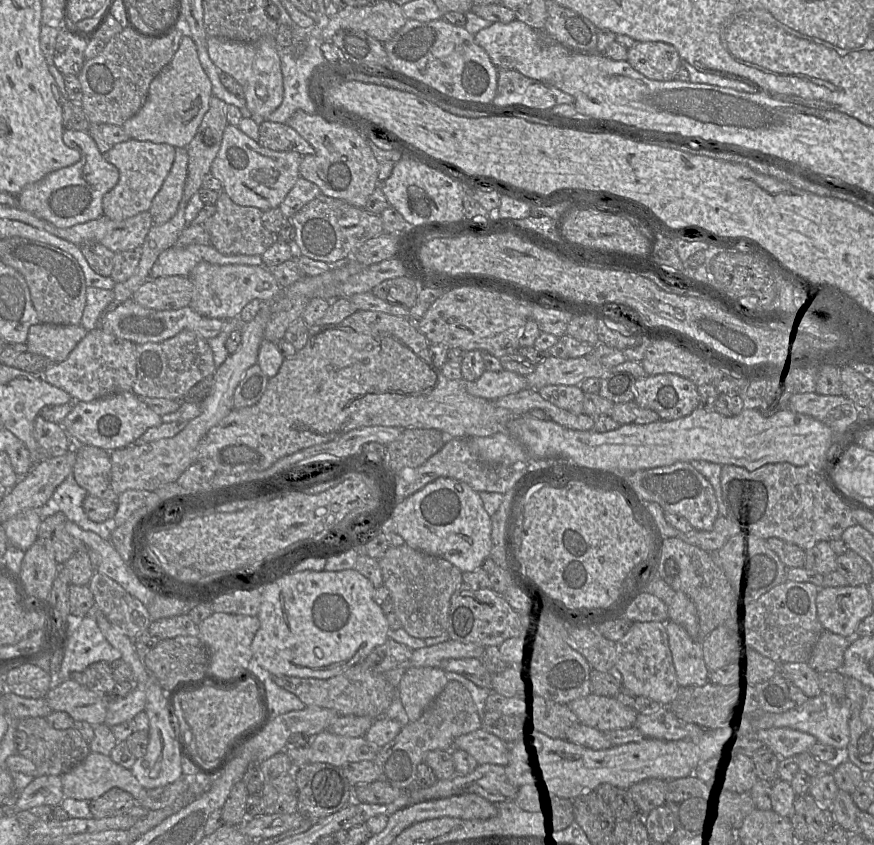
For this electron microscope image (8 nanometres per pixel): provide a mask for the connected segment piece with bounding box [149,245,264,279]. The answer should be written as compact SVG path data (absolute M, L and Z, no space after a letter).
M212 245L169 247L159 255L150 271L149 279L169 276L188 276L200 262L216 265L247 265L264 267L259 255L223 255Z

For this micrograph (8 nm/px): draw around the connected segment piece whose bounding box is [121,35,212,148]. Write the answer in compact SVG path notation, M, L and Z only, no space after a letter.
M184 35L172 60L151 81L139 111L121 126L132 139L186 148L209 109L212 85L198 58L190 35Z

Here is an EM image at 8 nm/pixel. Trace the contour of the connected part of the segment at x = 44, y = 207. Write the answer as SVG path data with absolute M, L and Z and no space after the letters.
M65 129L62 139L67 147L79 151L80 160L27 185L17 195L17 199L24 210L36 217L44 219L58 228L70 228L103 215L103 196L118 183L119 171L105 160L88 131Z

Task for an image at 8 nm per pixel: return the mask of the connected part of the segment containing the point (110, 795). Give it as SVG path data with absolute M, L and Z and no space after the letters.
M116 787L89 801L90 811L96 819L124 814L135 805L137 803L130 793Z

